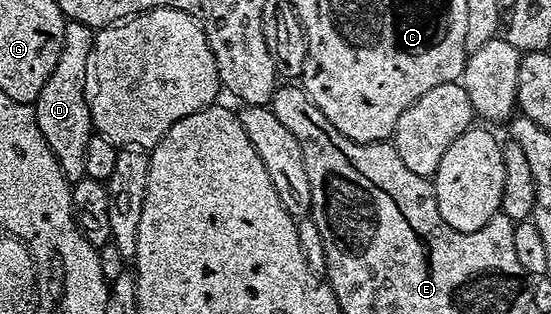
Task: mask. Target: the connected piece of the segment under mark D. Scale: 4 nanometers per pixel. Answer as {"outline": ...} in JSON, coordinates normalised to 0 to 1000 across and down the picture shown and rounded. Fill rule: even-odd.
{"outline":[[[123,64],[111,150],[111,188],[103,188],[96,239],[89,239],[82,277],[74,277],[74,303],[67,303],[60,325],[67,404],[74,404],[82,455],[89,455],[111,545],[131,583],[154,561],[154,468],[162,468],[162,443],[169,420],[160,283],[162,210],[172,162],[172,111],[174,96],[162,89],[154,73]]]}

